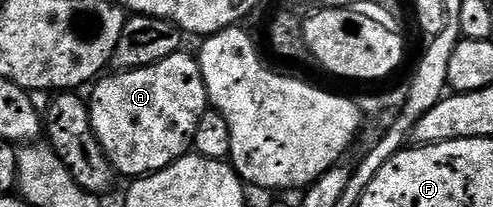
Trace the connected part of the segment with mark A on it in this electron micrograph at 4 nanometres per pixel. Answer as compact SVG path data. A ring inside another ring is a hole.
M180 51L149 67L112 74L112 77L104 76L94 82L89 108L93 131L116 174L123 176L124 173L127 179L138 179L169 167L179 157L188 156L197 135L197 123L201 123L201 115L209 111L207 88L198 60L192 54L190 57L187 51Z

